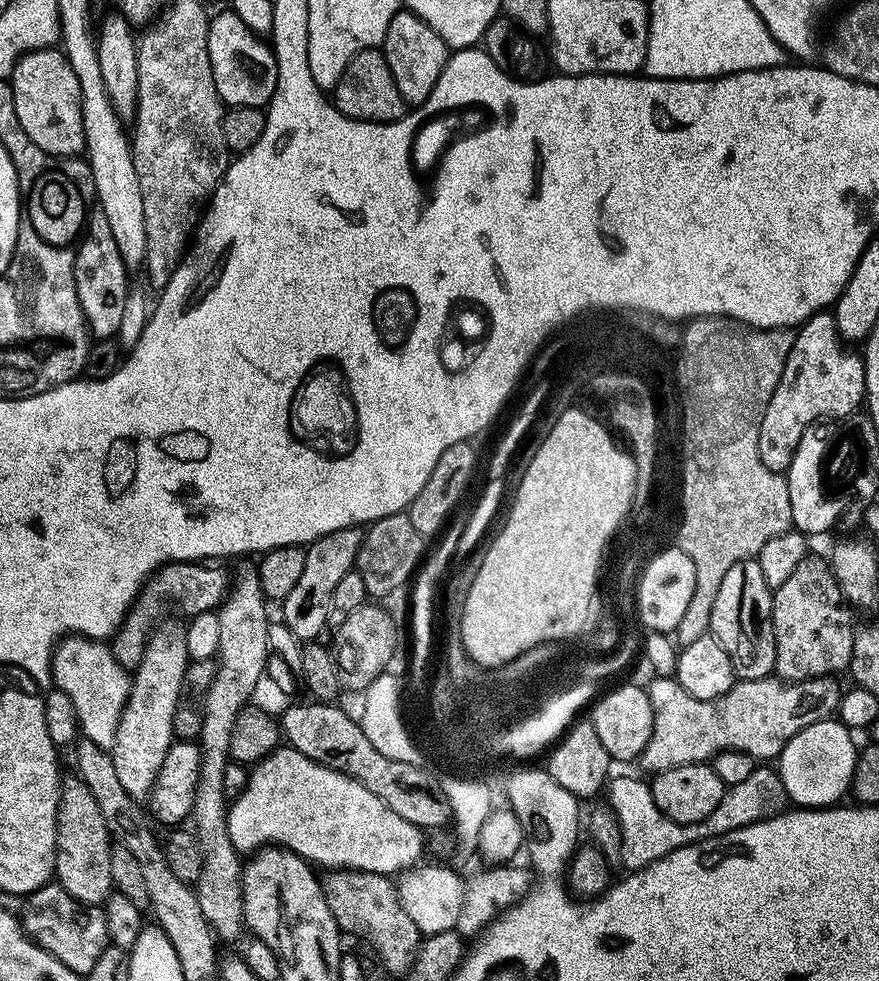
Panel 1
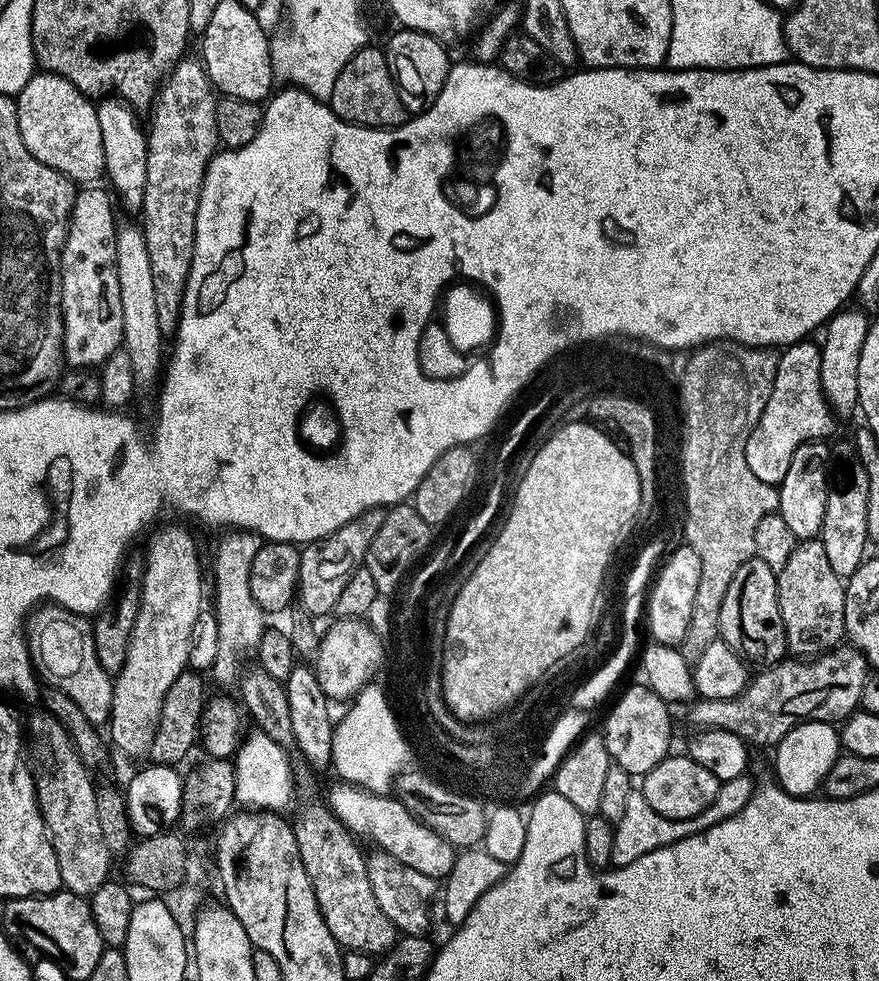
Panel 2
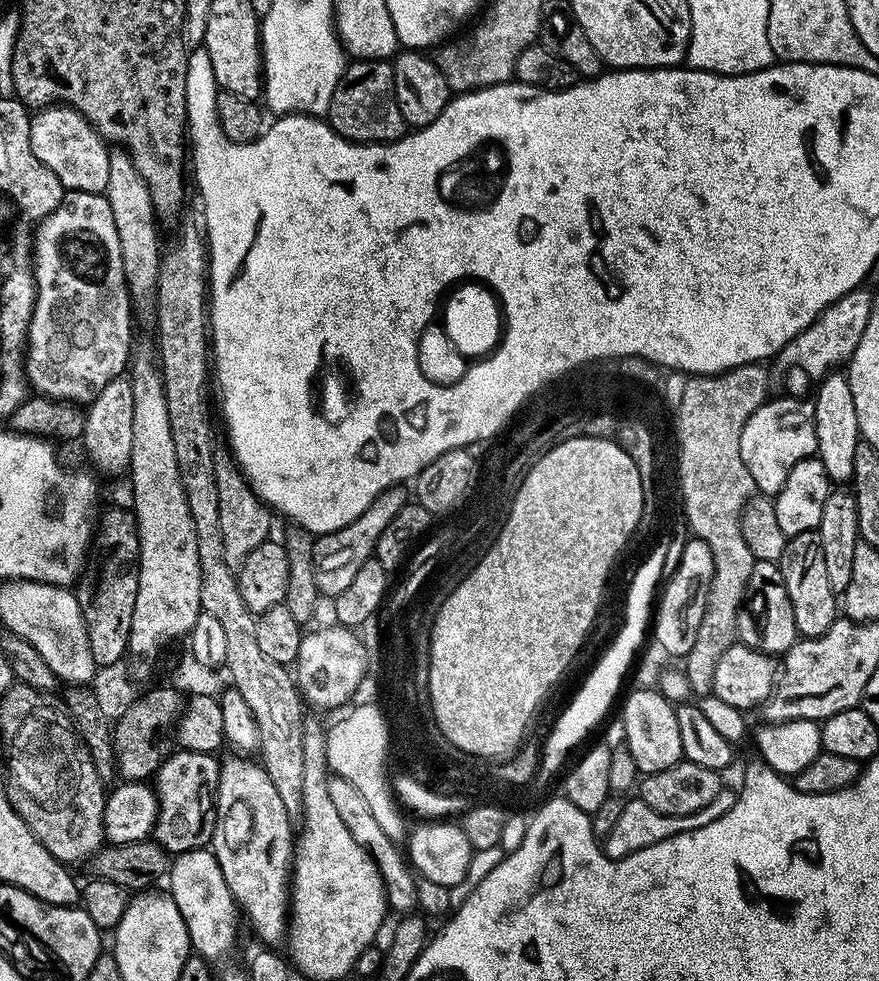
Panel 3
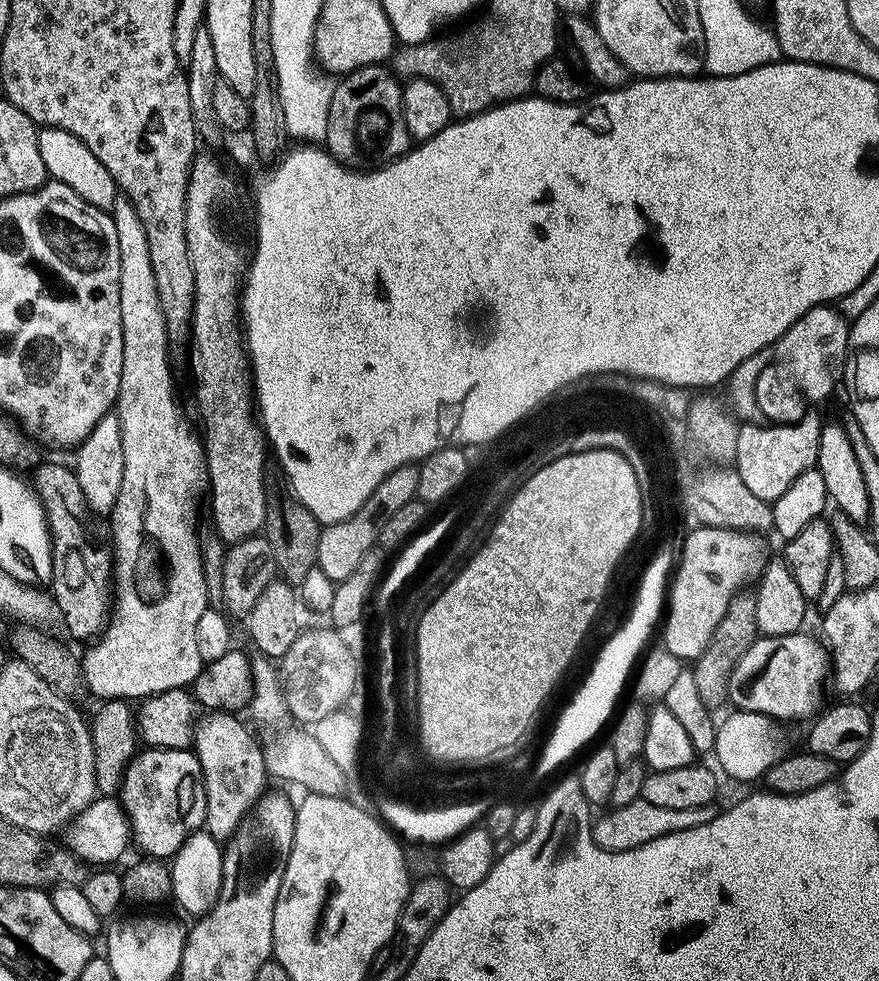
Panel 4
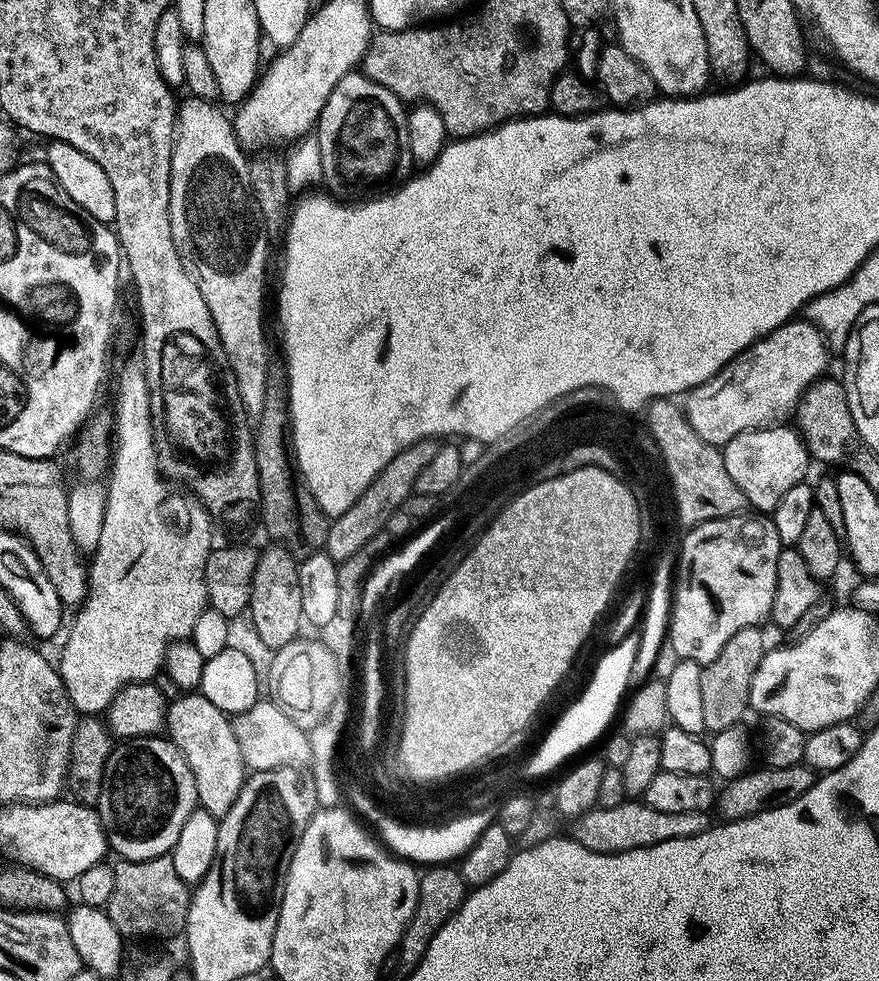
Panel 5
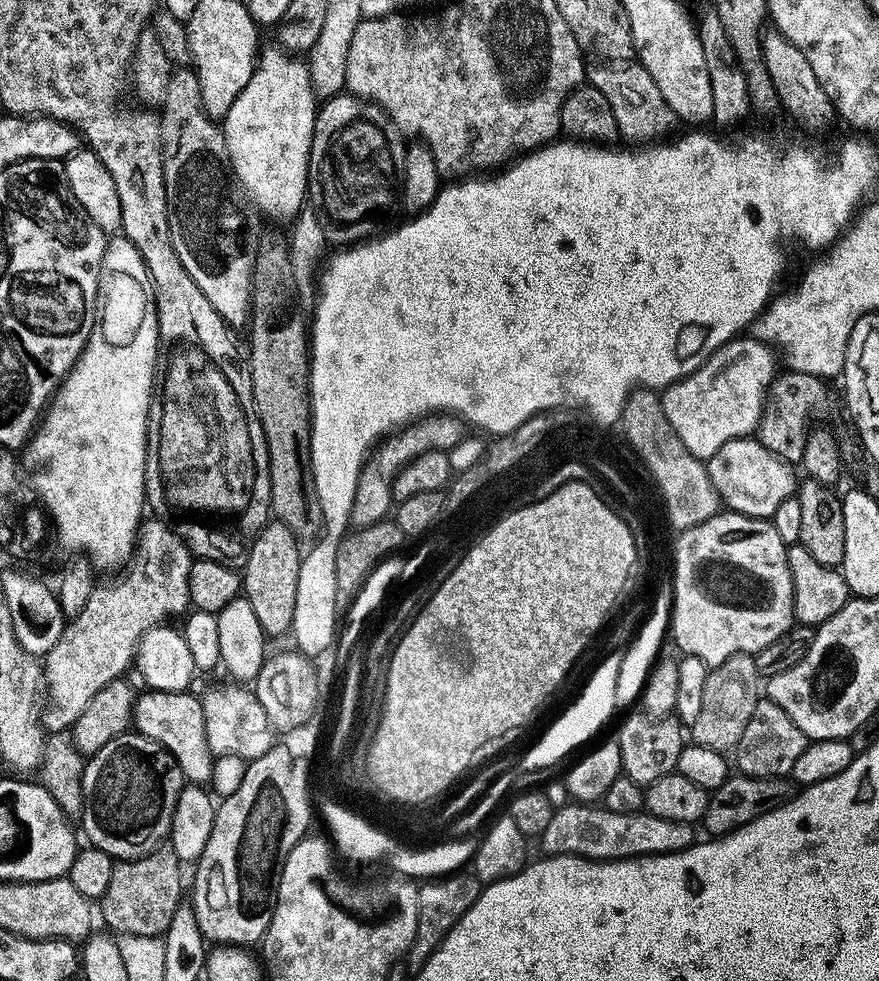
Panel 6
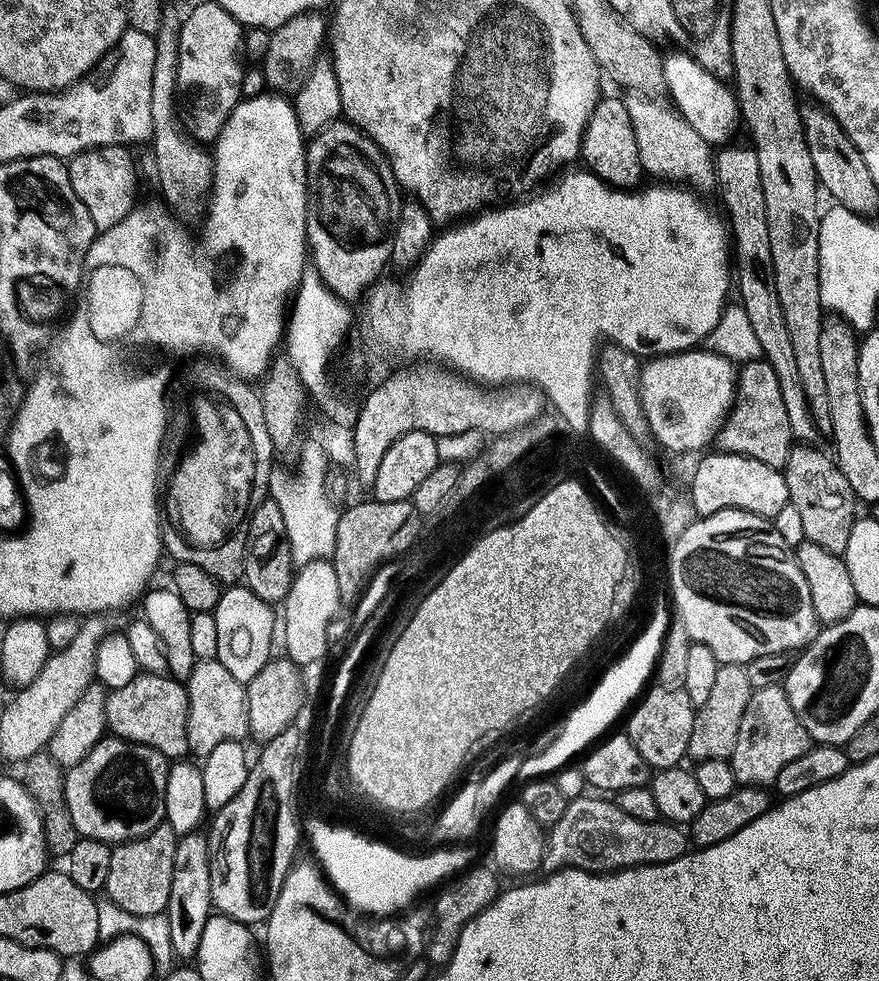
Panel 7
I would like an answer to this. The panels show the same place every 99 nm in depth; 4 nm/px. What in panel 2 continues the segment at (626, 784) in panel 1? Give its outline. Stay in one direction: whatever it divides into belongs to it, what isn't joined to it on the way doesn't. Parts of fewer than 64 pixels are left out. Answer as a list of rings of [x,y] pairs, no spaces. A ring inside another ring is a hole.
[[[745,774],[738,778],[723,781],[718,790],[718,798],[714,798],[714,802],[710,802],[710,806],[706,806],[706,810],[702,810],[702,814],[698,814],[694,818],[682,818],[681,820],[662,818],[662,814],[655,812],[647,804],[646,798],[642,798],[642,794],[638,790],[633,791],[631,798],[626,802],[626,810],[622,814],[622,818],[615,821],[614,824],[616,841],[614,842],[612,864],[621,868],[638,858],[642,858],[642,854],[650,854],[650,850],[670,846],[690,834],[698,834],[726,818],[737,816],[752,797],[754,783],[752,784],[750,777],[751,775]]]

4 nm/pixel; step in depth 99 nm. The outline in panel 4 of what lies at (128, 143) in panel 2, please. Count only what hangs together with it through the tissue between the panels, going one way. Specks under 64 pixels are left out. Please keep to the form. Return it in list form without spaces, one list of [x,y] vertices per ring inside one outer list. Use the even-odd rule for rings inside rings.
[[[126,198],[117,199],[110,209],[112,221],[118,230],[118,258],[120,259],[120,301],[122,302],[122,378],[120,389],[116,395],[114,414],[120,419],[122,430],[122,484],[118,486],[118,498],[110,513],[110,539],[112,541],[112,567],[114,569],[114,599],[110,609],[110,619],[107,628],[100,633],[95,642],[87,645],[88,653],[82,656],[84,681],[93,697],[100,696],[105,700],[139,701],[146,696],[157,696],[171,688],[188,688],[192,686],[205,667],[202,654],[198,654],[198,618],[210,607],[208,587],[204,578],[204,567],[200,557],[201,537],[196,537],[196,520],[192,517],[192,507],[196,500],[192,495],[196,488],[204,488],[208,474],[208,465],[204,462],[204,445],[199,439],[188,436],[188,428],[180,421],[180,408],[176,405],[176,396],[172,393],[172,368],[168,365],[168,347],[170,341],[167,335],[162,306],[158,302],[158,290],[154,286],[154,268],[150,266],[150,250],[146,242],[146,230],[142,230],[142,222],[134,210],[134,206]]]

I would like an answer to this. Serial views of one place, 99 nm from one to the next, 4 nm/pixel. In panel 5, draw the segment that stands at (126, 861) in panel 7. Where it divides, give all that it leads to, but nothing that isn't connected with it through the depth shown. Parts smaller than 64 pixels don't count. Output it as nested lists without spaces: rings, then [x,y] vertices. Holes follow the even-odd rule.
[[[171,855],[156,856],[153,860],[143,860],[137,864],[131,862],[123,865],[118,876],[118,887],[112,895],[118,905],[107,909],[108,917],[125,938],[131,936],[157,936],[168,940],[185,931],[190,923],[190,888],[184,880],[178,878]]]

